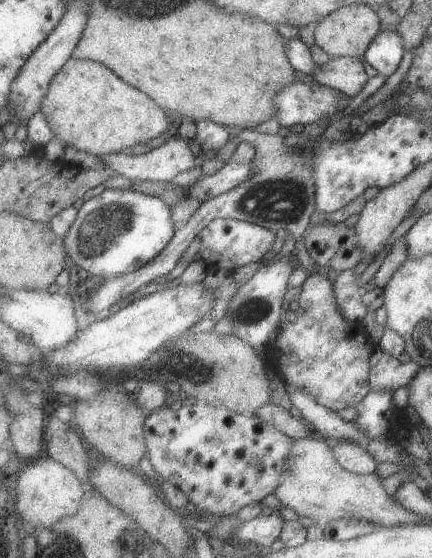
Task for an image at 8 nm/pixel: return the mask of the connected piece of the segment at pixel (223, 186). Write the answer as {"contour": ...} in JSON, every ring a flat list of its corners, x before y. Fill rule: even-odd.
{"contour":[[231,162,212,175,202,175,189,187,180,186,180,188,188,194,188,198,203,203,236,188,242,182,248,182,252,176,254,176,254,165,251,162,244,164]]}

